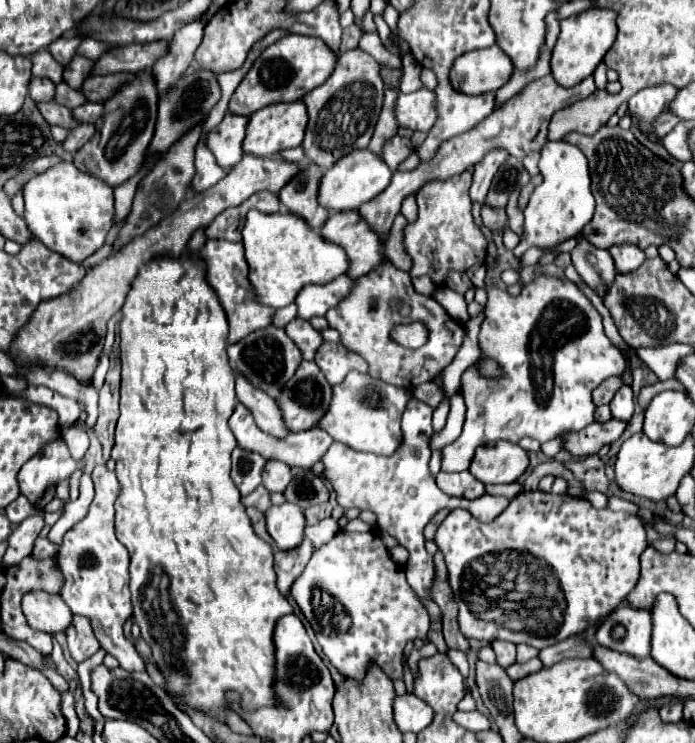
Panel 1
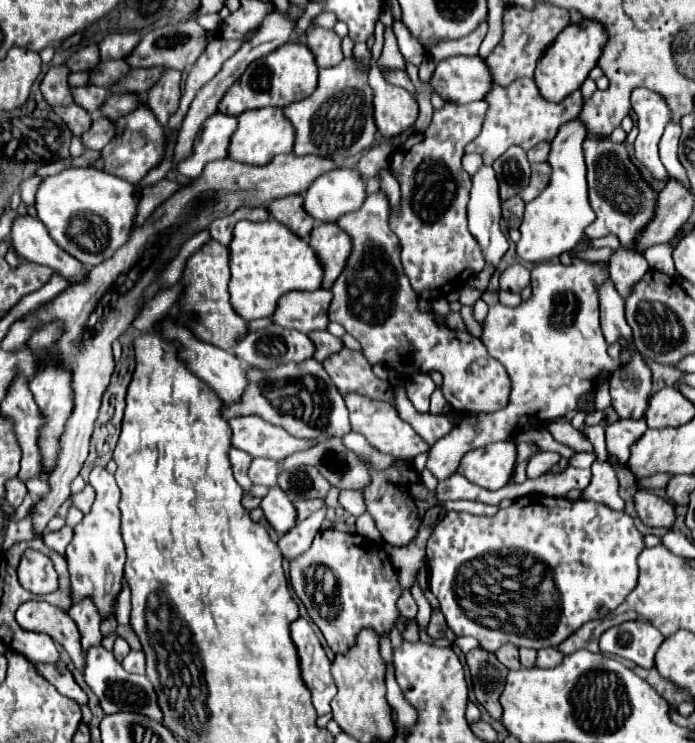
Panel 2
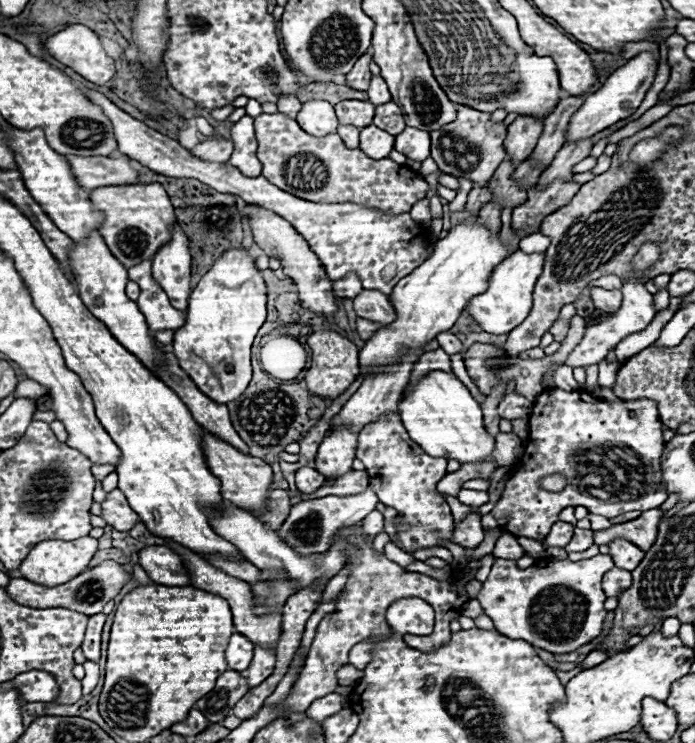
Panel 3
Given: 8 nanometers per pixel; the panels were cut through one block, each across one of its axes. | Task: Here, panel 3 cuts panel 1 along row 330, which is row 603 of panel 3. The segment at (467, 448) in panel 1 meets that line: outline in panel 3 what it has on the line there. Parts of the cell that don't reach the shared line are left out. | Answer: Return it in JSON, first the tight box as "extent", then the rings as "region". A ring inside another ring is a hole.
{"extent":[476,554,614,654],"region":[[[598,554],[598,556],[592,556],[592,558],[586,558],[586,560],[578,560],[578,562],[570,562],[570,560],[540,560],[536,562],[534,566],[526,568],[526,570],[520,570],[516,566],[514,560],[502,560],[502,558],[496,558],[494,564],[492,564],[492,570],[490,570],[490,576],[482,582],[482,588],[480,588],[480,594],[476,596],[476,600],[480,598],[480,606],[484,608],[484,612],[494,620],[494,626],[496,630],[500,630],[500,634],[506,634],[508,638],[520,638],[520,640],[526,640],[528,644],[532,644],[534,648],[542,648],[542,650],[548,650],[548,652],[554,652],[554,654],[568,654],[568,652],[574,652],[576,648],[592,642],[596,636],[600,636],[602,632],[602,624],[604,624],[604,618],[606,618],[606,608],[604,608],[604,600],[606,600],[606,594],[602,590],[602,576],[614,566],[612,558],[608,554]]]}

